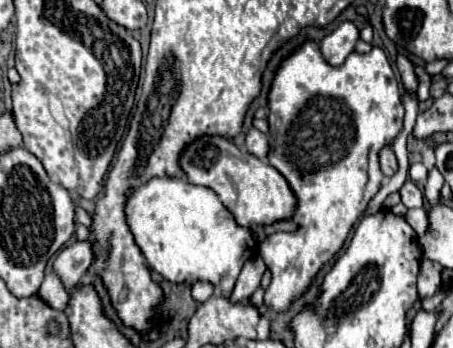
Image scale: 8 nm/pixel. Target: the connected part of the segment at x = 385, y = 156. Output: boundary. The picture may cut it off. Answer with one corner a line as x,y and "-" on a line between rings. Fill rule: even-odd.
387,146
387,148
381,150
379,160
381,160
381,172
383,172
387,178
391,178
391,176
397,172
397,168
399,168
399,166
397,166
397,158
395,158
391,146

